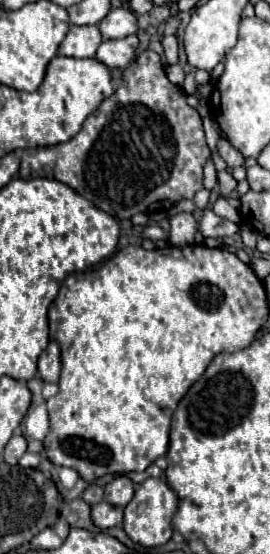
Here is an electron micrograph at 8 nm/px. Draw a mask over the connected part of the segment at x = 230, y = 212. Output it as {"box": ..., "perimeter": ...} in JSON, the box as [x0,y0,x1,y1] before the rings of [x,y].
{"box":[212,198,240,222],"perimeter":[[[218,198],[216,202],[214,202],[214,206],[212,206],[212,210],[218,214],[218,216],[222,216],[222,218],[226,218],[226,220],[232,220],[232,222],[240,222],[240,200],[238,198]]]}

